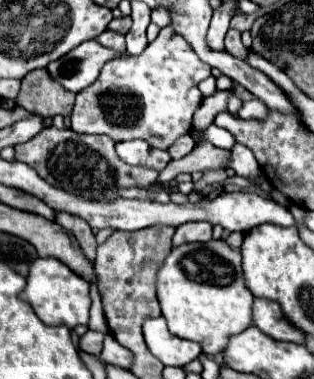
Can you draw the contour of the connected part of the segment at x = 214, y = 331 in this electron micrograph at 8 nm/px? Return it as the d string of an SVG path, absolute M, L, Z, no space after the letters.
M224 240L204 244L182 244L172 248L170 256L158 270L156 294L162 316L174 336L194 340L206 354L222 352L232 334L252 324L254 296L242 280L242 258Z

